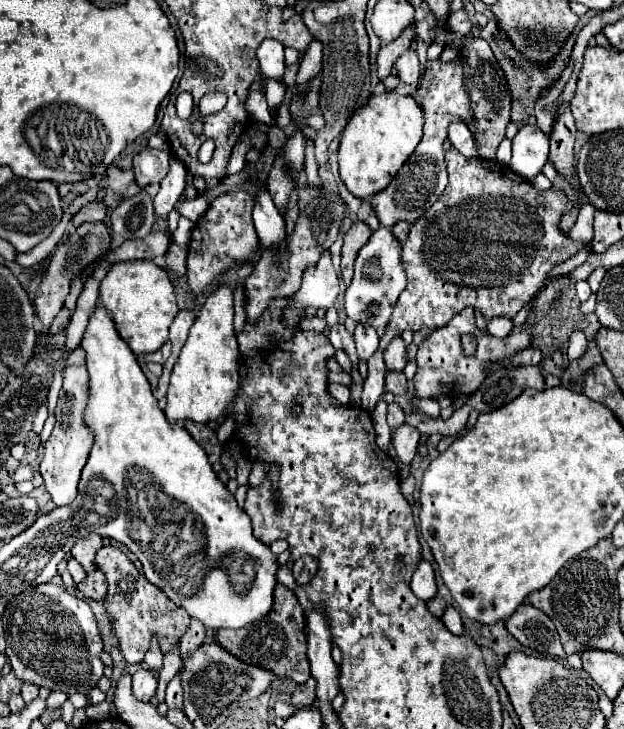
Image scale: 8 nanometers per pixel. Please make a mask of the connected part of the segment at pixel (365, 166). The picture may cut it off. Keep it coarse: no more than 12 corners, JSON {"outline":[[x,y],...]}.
{"outline":[[372,95],[342,131],[348,191],[382,191],[414,153],[424,111]]}

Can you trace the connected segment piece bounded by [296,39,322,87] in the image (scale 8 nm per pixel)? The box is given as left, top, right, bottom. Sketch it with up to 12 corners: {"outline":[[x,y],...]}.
{"outline":[[312,39],[300,59],[296,81],[306,81],[322,69],[322,45]]}

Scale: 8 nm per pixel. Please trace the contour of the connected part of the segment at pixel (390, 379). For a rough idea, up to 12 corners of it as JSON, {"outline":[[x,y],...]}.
{"outline":[[386,371],[386,389],[394,395],[408,395],[406,376]]}

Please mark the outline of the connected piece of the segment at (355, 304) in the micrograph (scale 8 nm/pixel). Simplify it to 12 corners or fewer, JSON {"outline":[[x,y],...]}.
{"outline":[[380,227],[358,253],[346,315],[386,327],[404,287],[400,243]]}

